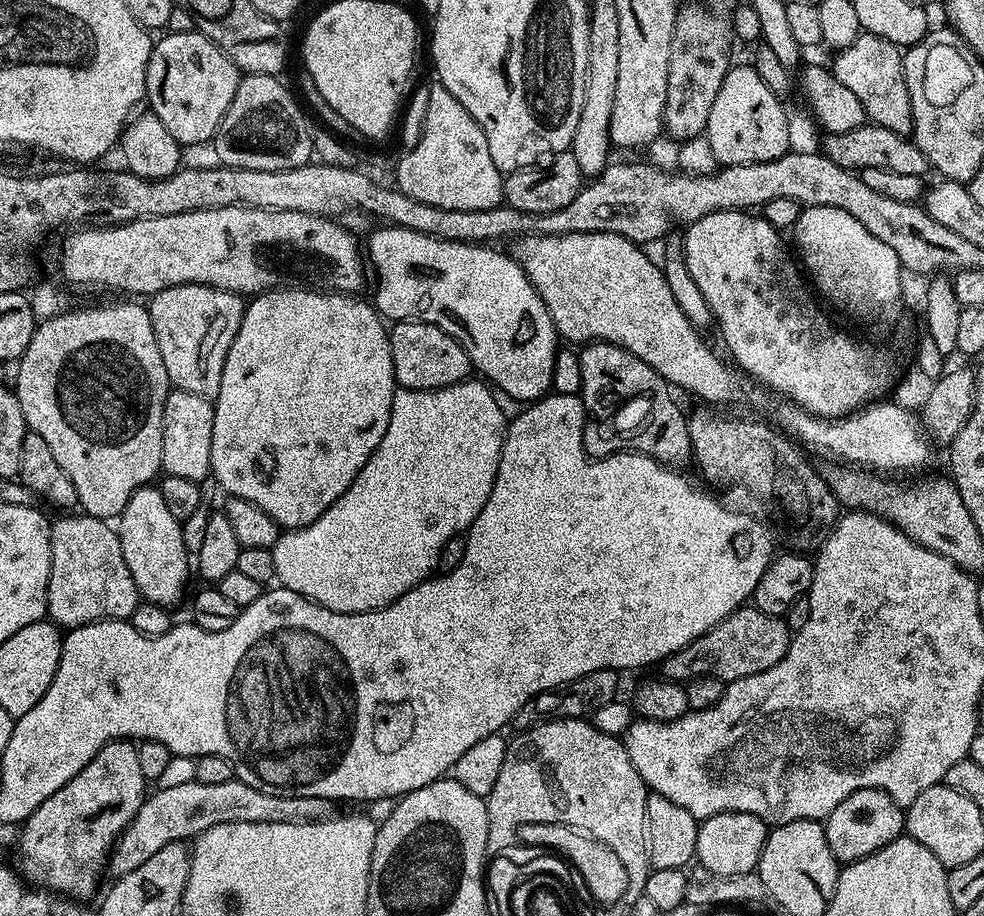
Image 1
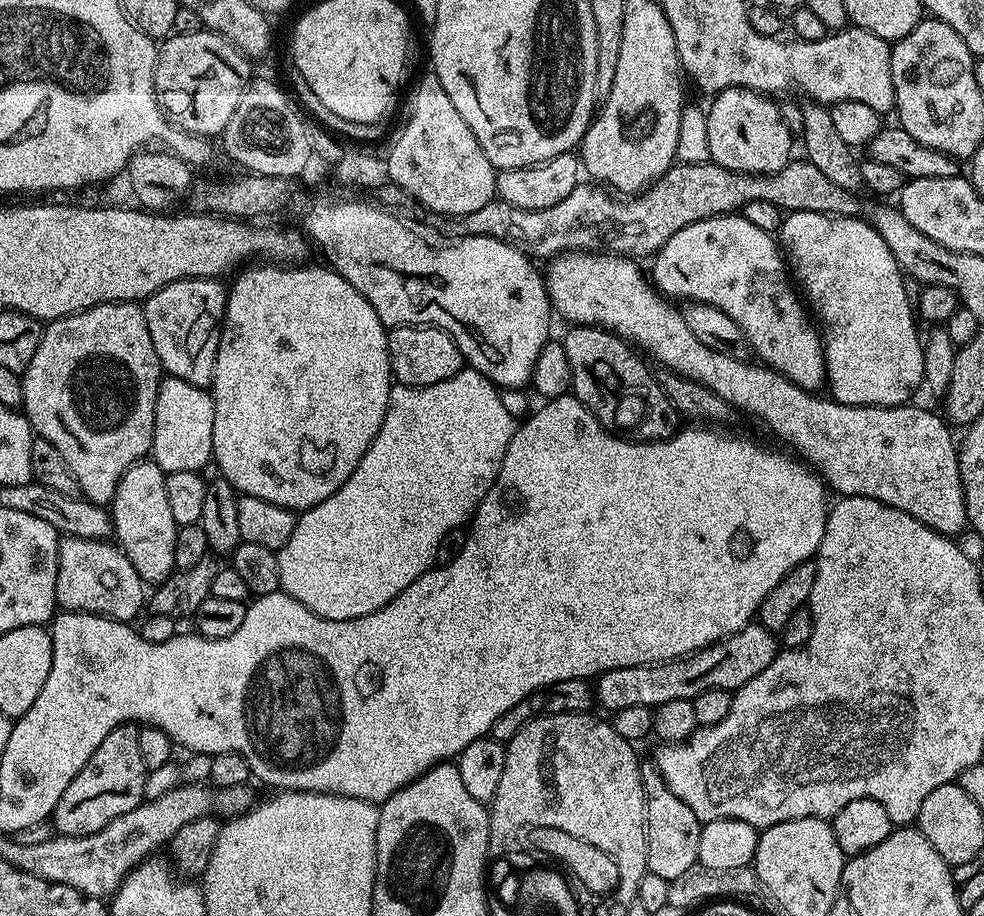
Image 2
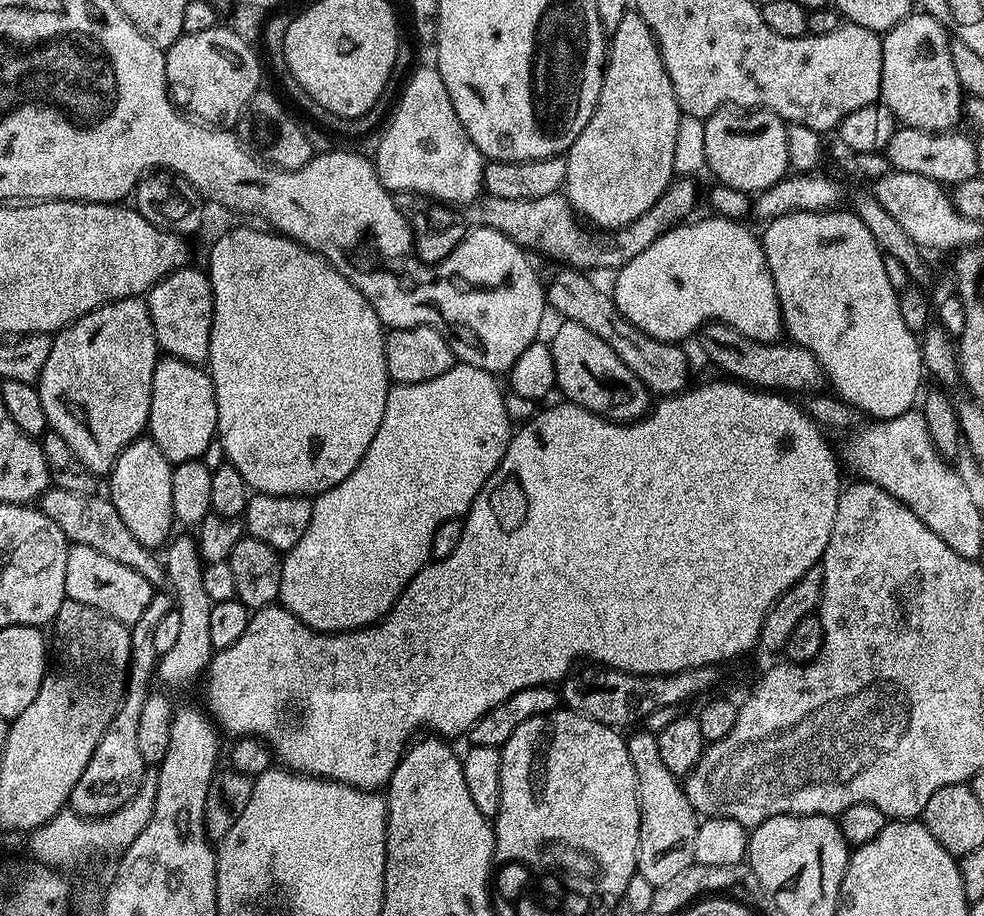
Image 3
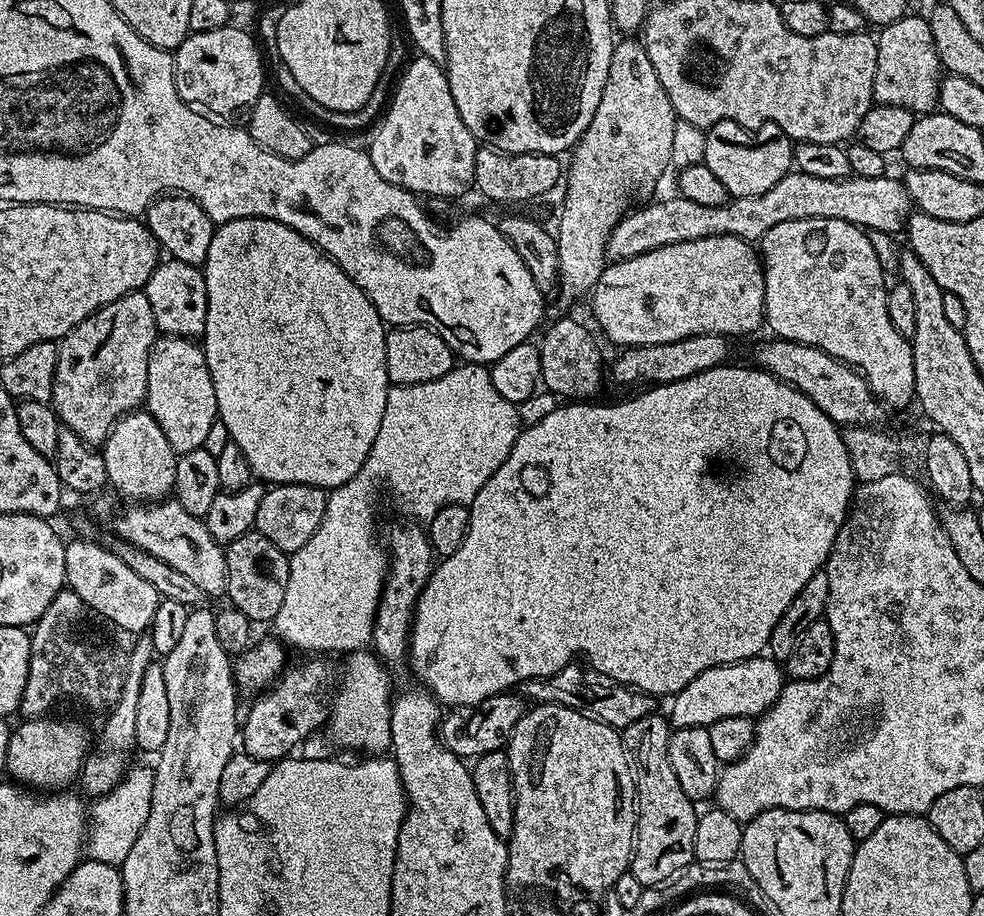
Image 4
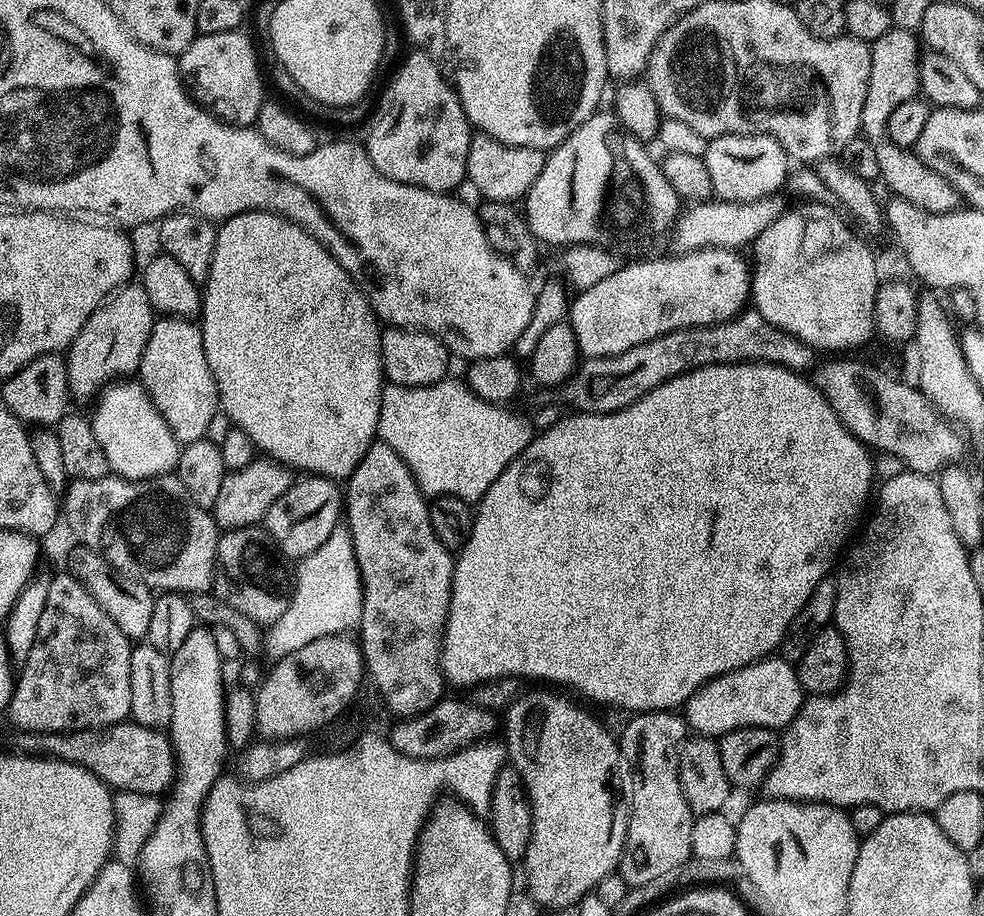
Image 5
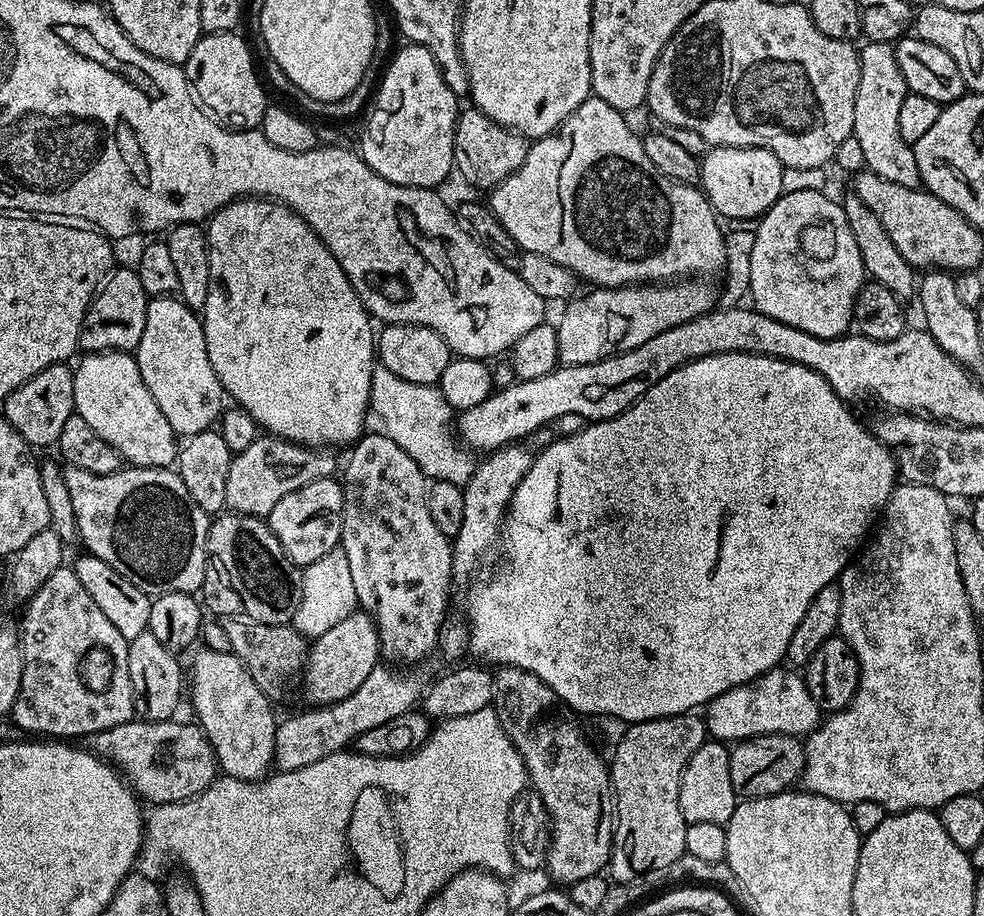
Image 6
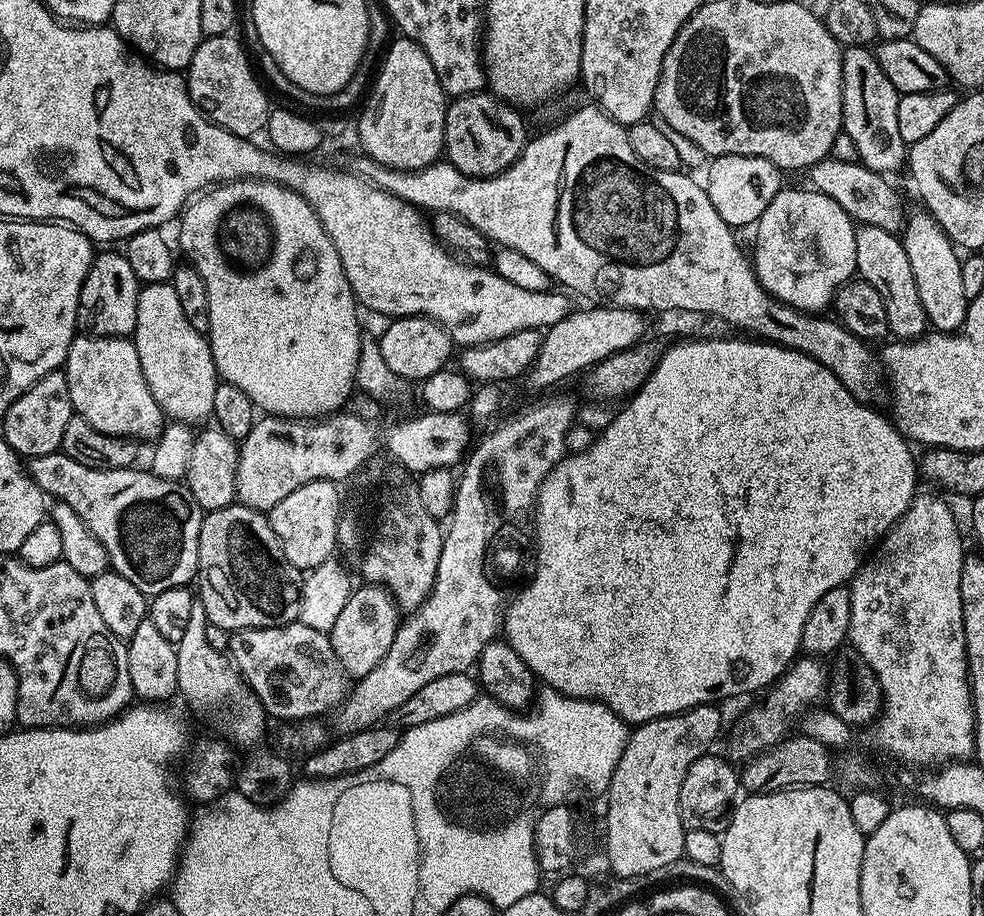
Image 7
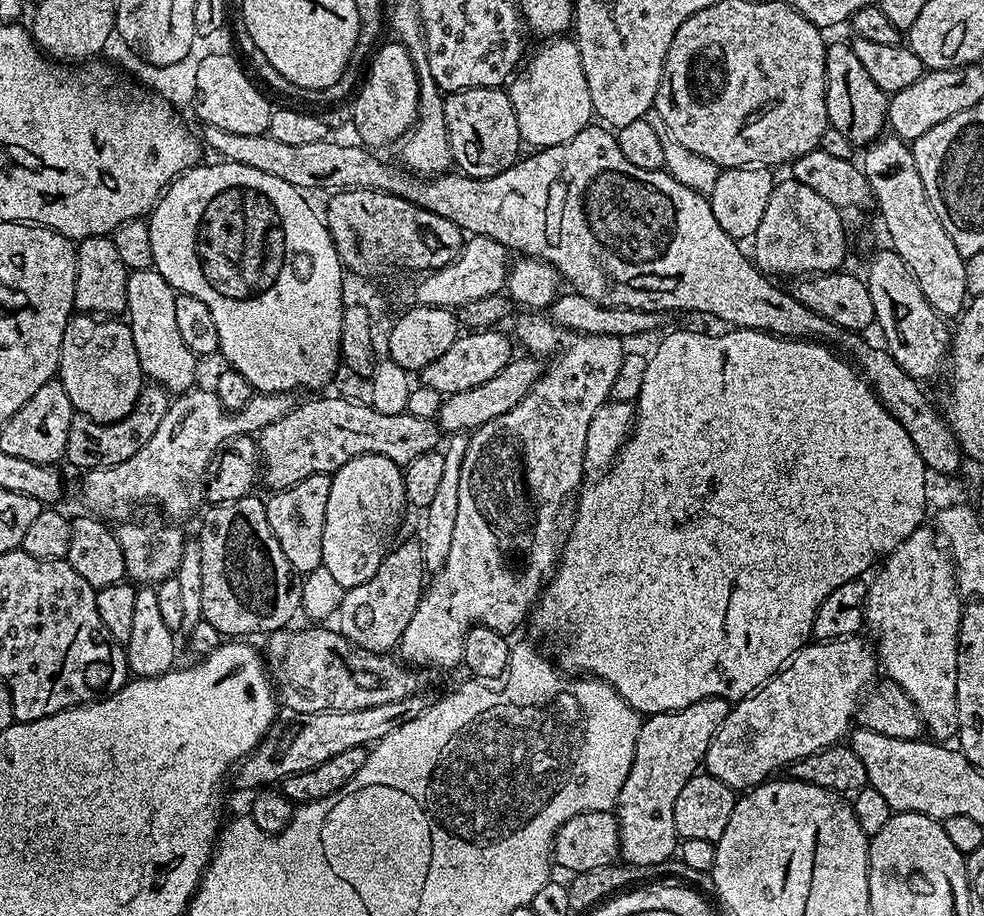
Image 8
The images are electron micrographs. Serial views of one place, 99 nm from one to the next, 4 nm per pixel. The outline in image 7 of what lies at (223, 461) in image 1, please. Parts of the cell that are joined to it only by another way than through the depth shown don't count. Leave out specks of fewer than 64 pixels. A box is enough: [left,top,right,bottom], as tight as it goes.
[178,180,362,418]

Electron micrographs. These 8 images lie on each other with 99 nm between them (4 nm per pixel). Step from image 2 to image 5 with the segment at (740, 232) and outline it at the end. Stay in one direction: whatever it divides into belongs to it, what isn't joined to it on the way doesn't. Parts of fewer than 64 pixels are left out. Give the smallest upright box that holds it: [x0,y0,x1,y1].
[570,248,752,357]

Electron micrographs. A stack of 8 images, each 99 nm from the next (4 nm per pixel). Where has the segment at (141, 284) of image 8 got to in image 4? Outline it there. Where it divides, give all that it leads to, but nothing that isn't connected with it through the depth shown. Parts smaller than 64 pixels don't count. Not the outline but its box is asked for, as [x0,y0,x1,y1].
[146,335,216,454]

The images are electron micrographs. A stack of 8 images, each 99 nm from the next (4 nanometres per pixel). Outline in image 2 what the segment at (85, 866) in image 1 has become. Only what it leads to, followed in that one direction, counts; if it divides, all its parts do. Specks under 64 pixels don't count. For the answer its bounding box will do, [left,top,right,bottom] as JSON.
[50,723,148,836]

